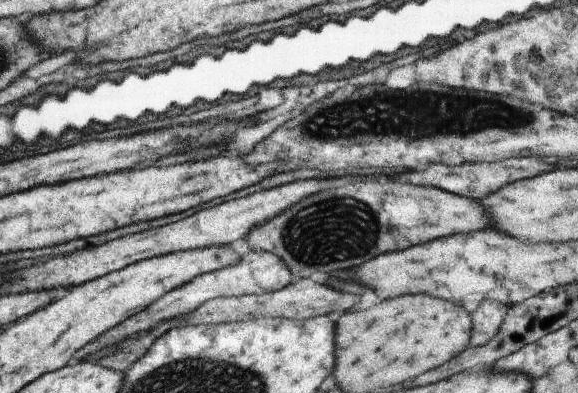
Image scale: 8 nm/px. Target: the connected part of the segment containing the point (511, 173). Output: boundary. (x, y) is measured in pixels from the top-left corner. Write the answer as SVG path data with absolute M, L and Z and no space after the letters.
M516 158L516 160L504 160L504 162L496 162L496 164L460 164L460 166L440 166L440 164L432 164L426 172L410 172L410 174L402 174L398 178L408 180L412 184L424 184L424 186L436 186L442 188L446 192L458 194L458 196L466 196L472 200L482 198L488 192L494 192L496 188L500 188L506 182L518 180L518 178L530 178L542 172L554 170L552 162L544 162L538 158Z

